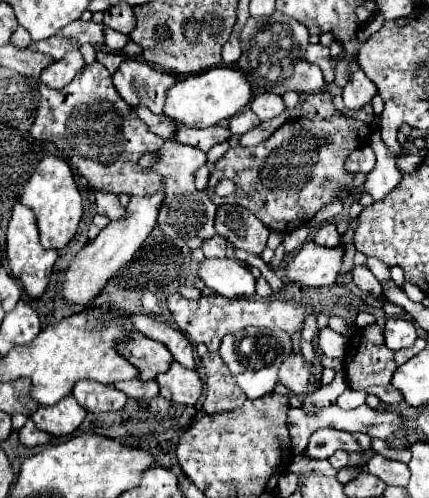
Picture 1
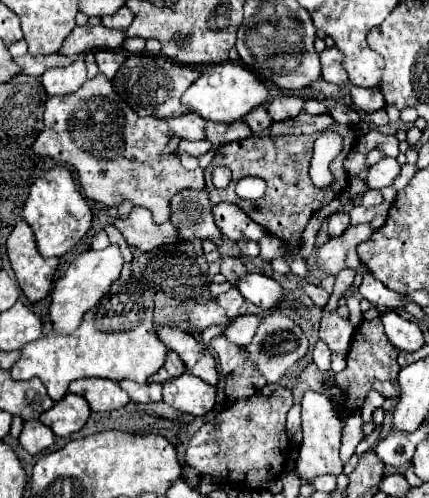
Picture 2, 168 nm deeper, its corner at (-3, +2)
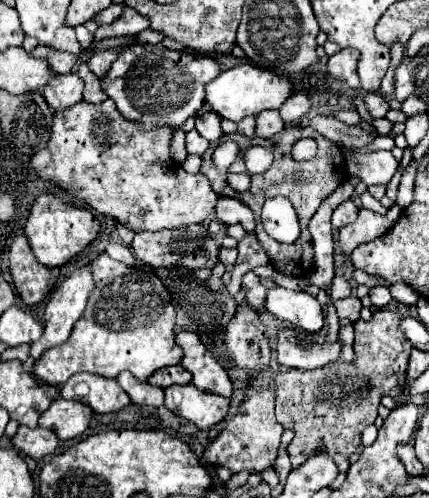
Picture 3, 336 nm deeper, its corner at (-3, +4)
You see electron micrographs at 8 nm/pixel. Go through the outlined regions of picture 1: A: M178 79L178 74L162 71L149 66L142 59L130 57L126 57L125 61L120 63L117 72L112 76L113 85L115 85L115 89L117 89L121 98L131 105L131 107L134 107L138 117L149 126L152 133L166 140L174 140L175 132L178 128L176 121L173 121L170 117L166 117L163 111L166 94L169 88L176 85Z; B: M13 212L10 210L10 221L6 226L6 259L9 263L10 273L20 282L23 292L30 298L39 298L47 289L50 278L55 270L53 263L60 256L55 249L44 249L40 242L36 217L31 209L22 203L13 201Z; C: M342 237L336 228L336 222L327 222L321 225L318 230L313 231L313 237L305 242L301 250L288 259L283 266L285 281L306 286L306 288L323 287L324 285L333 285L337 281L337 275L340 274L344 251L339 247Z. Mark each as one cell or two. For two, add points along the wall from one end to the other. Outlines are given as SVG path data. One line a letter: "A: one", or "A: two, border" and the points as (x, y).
A: two, border (134, 108), (140, 105), (148, 107), (156, 114), (163, 114)
B: one
C: two, border (310, 240), (324, 246), (338, 246)

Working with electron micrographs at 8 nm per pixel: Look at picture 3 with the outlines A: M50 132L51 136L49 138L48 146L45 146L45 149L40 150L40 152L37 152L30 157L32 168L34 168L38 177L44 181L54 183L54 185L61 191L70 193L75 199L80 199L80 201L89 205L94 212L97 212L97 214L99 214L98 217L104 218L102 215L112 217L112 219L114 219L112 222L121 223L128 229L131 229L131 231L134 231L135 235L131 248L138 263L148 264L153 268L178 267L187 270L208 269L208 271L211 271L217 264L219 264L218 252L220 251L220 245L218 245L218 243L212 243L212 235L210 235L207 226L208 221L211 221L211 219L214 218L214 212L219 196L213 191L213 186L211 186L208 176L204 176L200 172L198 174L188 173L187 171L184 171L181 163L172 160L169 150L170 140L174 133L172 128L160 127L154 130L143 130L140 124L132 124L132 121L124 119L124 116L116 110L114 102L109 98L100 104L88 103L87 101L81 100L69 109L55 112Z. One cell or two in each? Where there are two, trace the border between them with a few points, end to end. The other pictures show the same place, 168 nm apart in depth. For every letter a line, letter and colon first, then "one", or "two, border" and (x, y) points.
A: two, border (206, 223), (197, 222), (175, 228), (161, 228), (155, 231), (141, 230), (135, 234)

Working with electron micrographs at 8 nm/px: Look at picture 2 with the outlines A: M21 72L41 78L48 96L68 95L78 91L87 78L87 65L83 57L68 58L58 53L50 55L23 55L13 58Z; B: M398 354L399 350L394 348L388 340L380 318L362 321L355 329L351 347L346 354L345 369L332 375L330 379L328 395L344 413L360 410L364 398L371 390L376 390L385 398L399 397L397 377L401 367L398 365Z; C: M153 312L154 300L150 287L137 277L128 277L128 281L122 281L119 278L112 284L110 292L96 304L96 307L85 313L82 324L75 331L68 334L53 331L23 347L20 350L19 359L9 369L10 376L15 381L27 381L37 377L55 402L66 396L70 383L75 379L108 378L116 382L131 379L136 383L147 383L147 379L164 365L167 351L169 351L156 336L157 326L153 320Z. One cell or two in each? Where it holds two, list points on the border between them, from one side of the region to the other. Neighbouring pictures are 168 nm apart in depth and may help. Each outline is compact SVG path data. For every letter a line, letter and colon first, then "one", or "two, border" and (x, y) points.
A: two, border (75, 58), (65, 66), (50, 66), (41, 77)
B: one
C: one

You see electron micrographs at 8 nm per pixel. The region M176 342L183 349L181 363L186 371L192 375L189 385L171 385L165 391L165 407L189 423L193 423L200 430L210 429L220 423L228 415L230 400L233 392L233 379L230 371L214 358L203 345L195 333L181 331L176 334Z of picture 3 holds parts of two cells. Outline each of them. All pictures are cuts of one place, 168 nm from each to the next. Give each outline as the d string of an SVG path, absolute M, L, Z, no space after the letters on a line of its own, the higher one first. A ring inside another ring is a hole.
M181 331L176 334L176 342L183 349L181 363L192 375L191 383L205 393L213 393L231 399L233 379L230 371L214 358L195 333Z
M192 383L171 385L165 391L165 407L200 430L210 429L228 415L230 400L200 391Z

